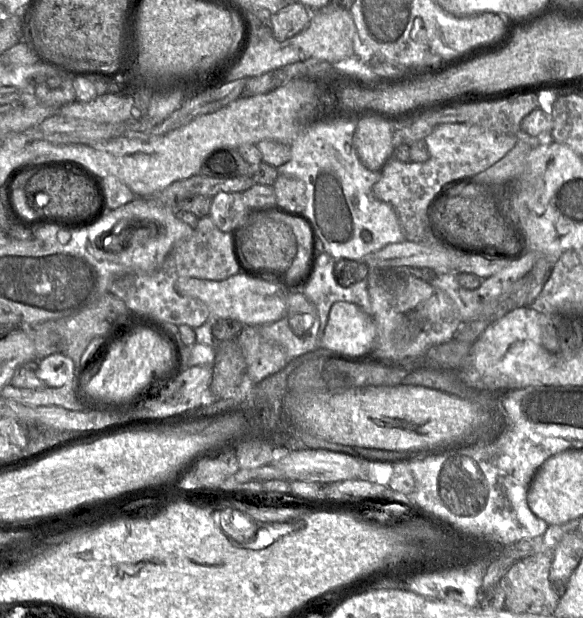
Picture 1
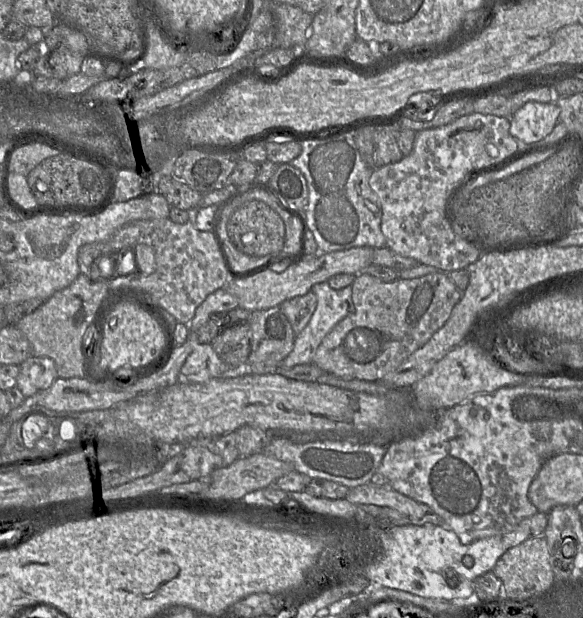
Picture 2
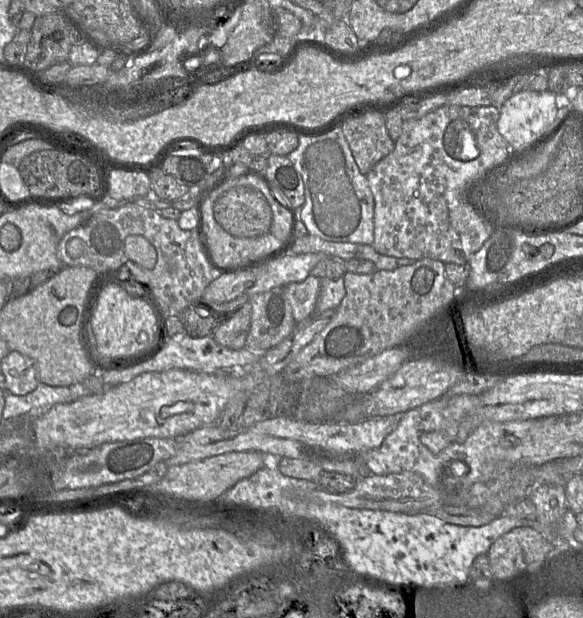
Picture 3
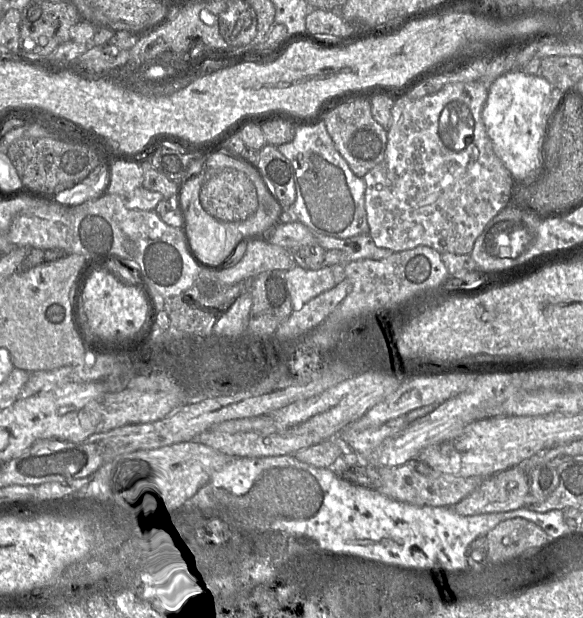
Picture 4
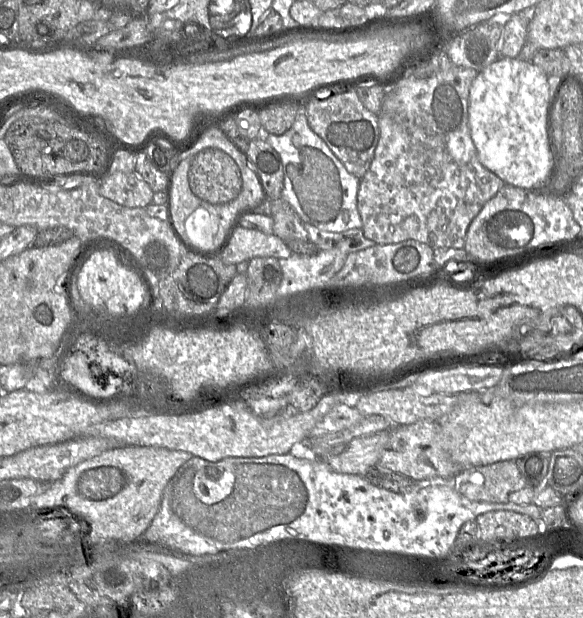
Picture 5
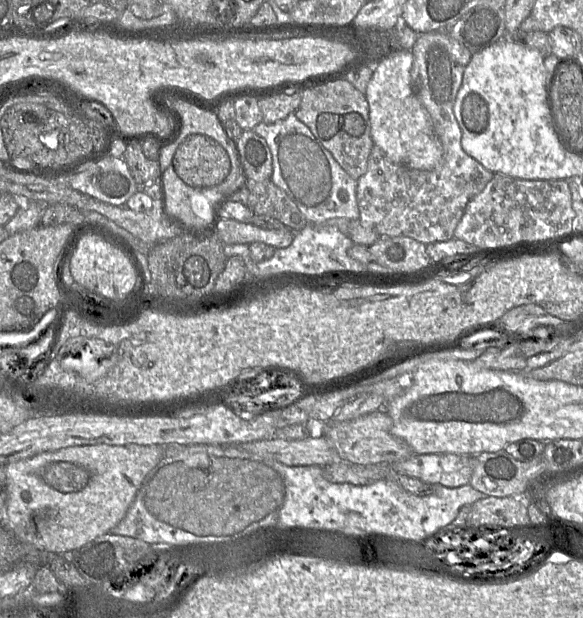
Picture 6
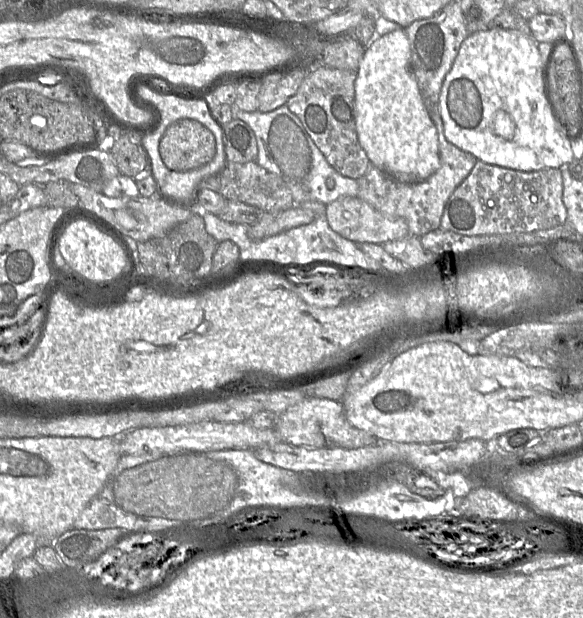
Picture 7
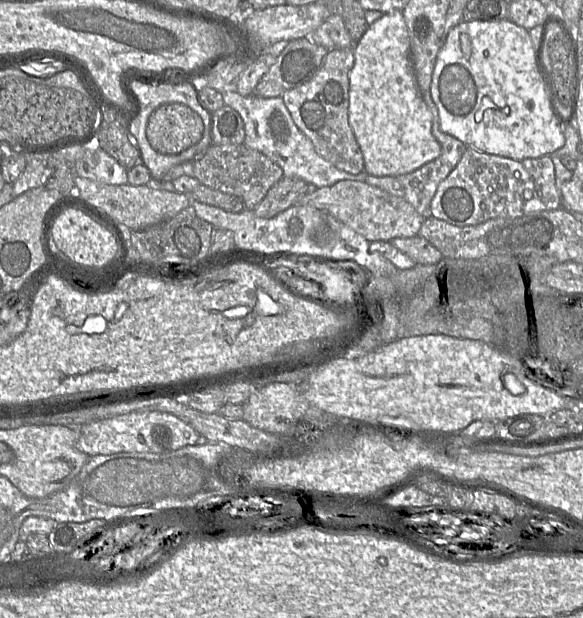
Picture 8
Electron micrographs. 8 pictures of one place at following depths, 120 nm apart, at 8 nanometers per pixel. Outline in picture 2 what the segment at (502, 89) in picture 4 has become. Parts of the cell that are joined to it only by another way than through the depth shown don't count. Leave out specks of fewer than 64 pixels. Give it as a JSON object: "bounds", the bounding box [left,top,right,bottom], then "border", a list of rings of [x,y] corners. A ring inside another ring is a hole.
{"bounds":[510,102,559,147],"border":[[[527,102],[510,118],[510,133],[520,144],[530,147],[552,132],[559,115],[555,102]]]}

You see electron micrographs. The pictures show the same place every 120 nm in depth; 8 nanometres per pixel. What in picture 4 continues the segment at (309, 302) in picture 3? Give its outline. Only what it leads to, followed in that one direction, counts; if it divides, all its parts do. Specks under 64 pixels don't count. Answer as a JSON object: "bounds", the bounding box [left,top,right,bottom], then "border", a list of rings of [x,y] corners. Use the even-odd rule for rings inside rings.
{"bounds":[285,265,335,310],"border":[[[298,265],[285,271],[293,310],[300,310],[307,302],[335,286],[332,266],[306,270]]]}

